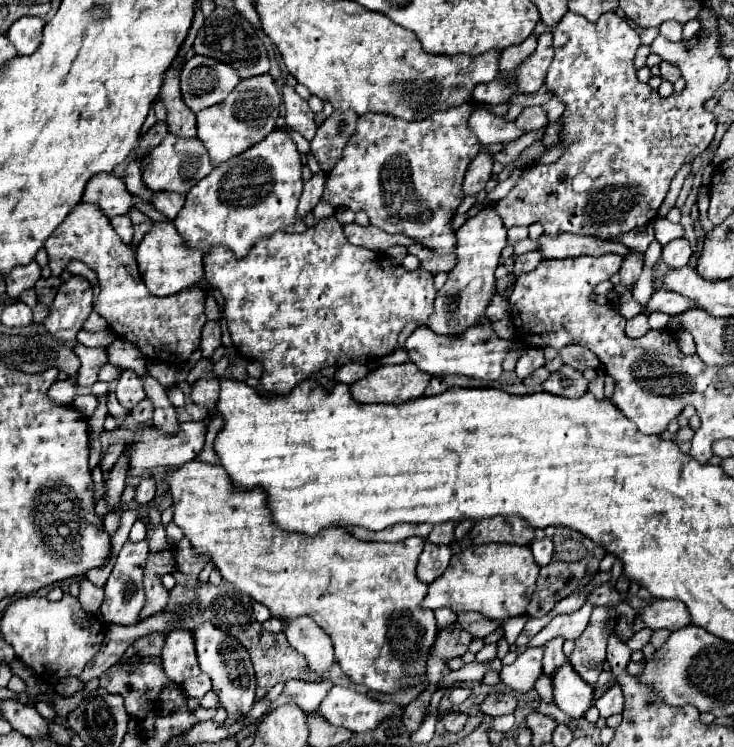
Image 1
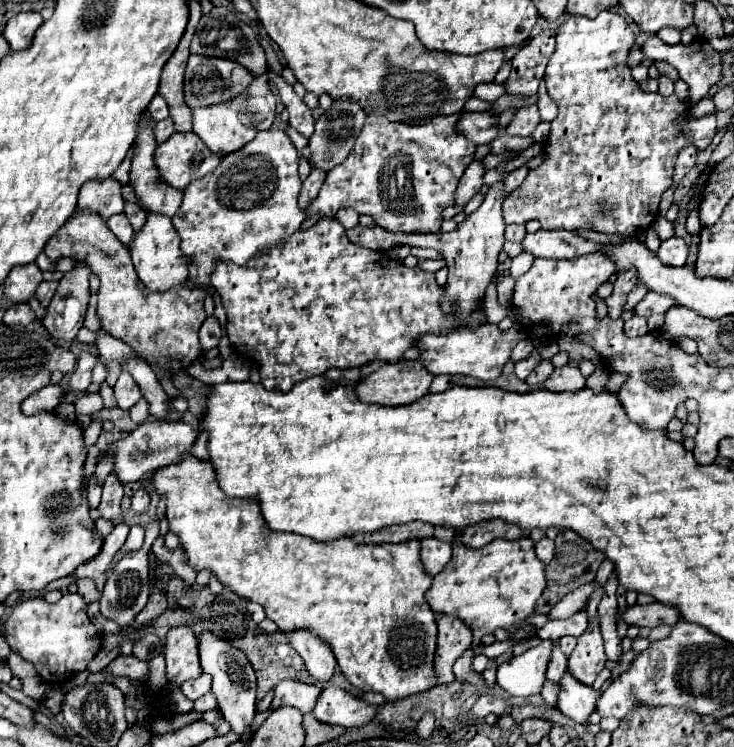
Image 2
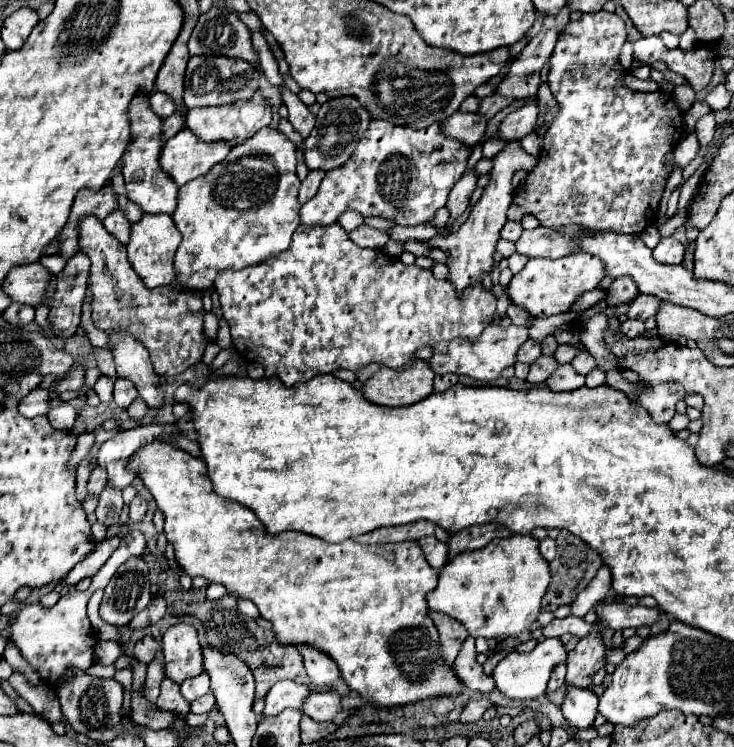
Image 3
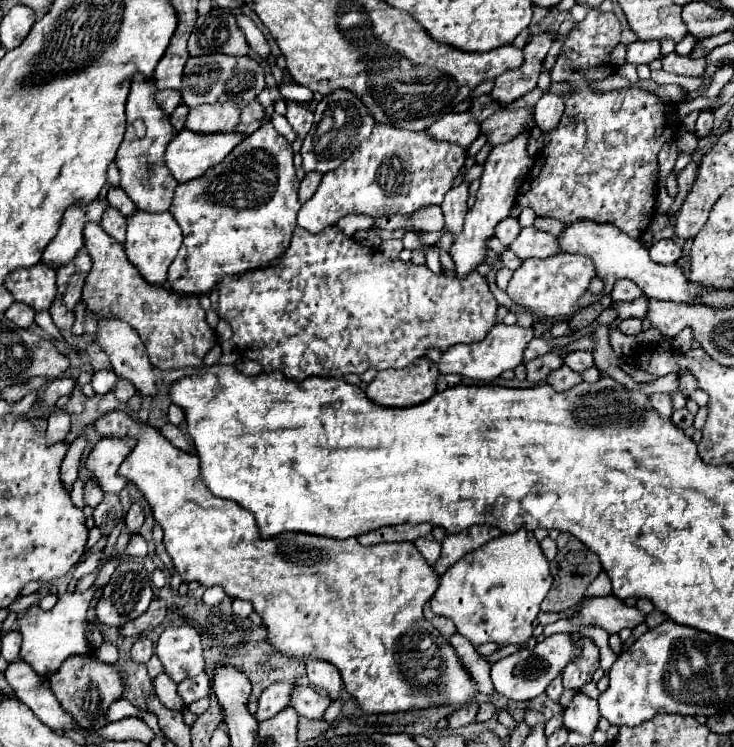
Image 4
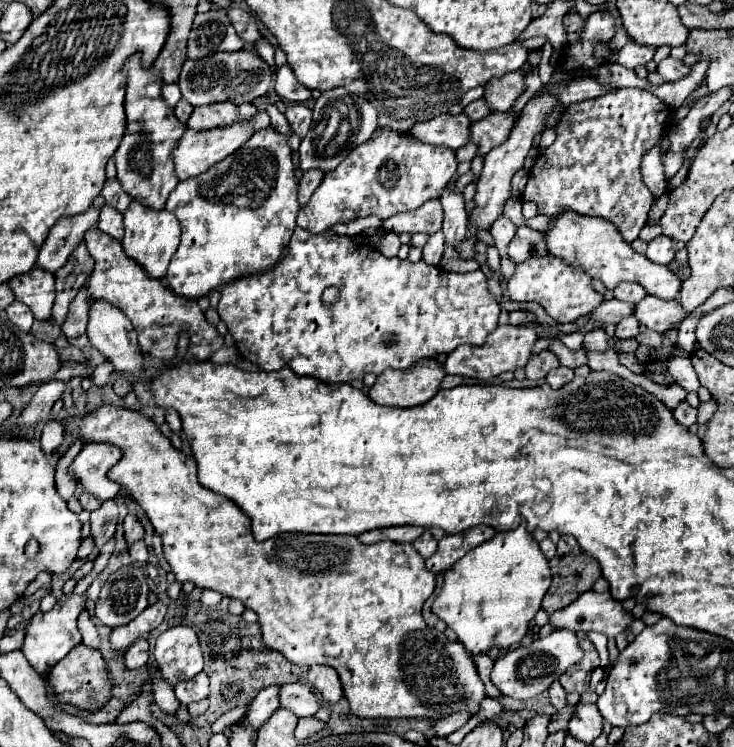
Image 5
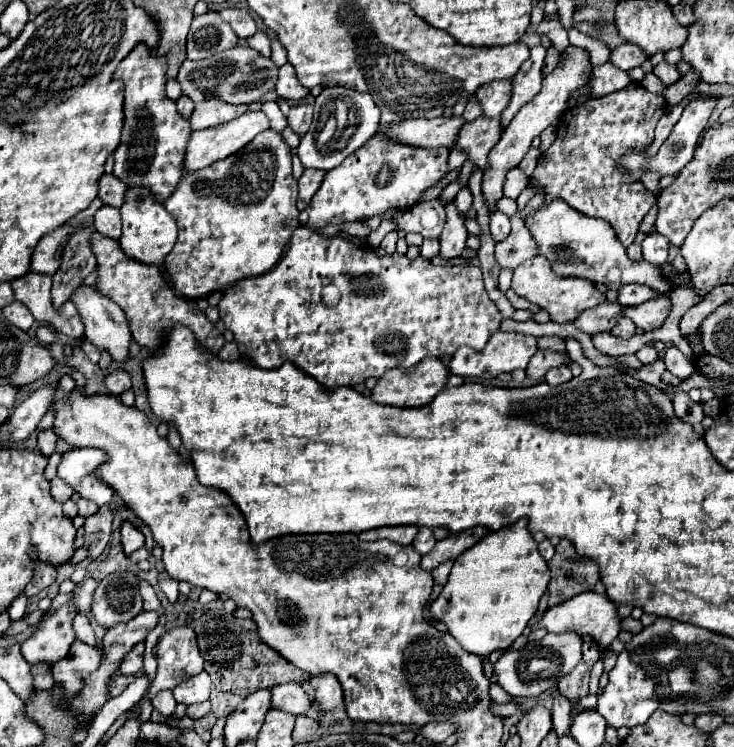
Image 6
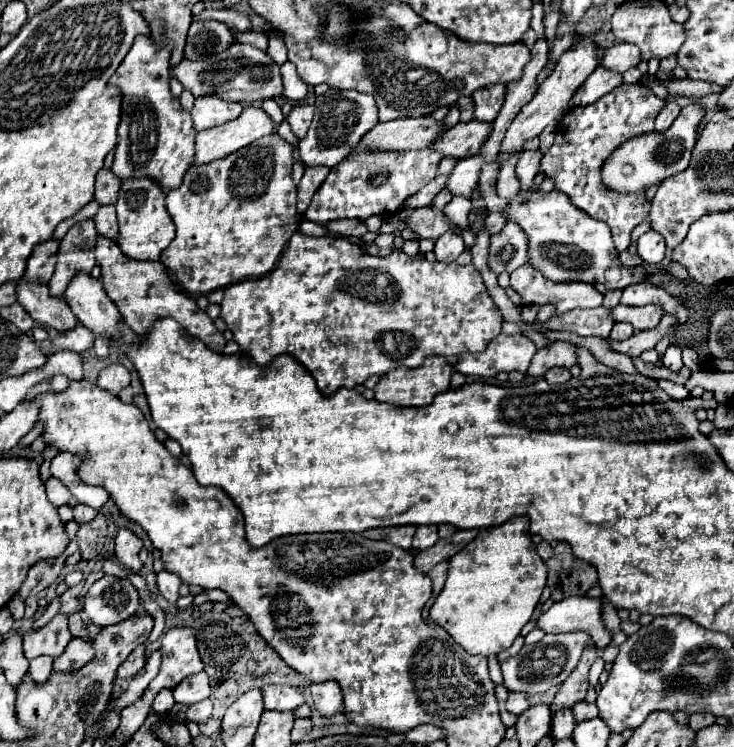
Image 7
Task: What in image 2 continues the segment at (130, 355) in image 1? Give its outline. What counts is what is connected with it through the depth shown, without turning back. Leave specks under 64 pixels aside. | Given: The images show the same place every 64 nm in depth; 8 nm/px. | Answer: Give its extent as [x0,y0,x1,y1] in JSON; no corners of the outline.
[96,330,132,362]

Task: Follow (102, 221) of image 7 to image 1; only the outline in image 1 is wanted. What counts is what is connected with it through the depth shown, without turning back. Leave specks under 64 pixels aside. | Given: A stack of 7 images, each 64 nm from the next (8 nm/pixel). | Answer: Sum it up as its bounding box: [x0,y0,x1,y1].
[110,214,134,244]

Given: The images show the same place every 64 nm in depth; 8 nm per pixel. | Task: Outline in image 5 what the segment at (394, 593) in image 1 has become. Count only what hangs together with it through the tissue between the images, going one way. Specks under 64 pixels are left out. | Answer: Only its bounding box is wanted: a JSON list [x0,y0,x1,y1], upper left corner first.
[64,404,486,718]

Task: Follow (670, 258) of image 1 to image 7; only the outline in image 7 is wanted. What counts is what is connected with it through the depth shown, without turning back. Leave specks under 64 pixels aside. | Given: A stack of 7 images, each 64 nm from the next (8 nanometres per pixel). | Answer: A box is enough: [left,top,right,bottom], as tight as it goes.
[638,230,666,264]

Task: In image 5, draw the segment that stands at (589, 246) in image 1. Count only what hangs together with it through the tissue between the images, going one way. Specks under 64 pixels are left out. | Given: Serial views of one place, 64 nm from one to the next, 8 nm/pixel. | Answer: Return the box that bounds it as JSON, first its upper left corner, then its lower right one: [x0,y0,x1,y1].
[506,226,548,264]

